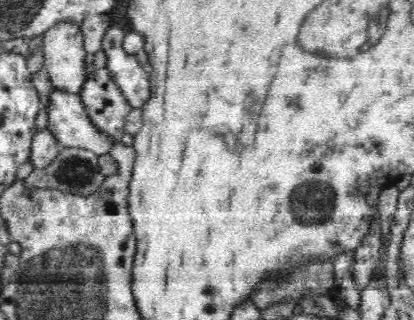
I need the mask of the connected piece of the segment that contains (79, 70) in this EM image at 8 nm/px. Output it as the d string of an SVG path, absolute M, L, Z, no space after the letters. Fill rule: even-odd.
M68 19L42 33L44 68L55 89L78 93L85 76L85 50L79 25Z

